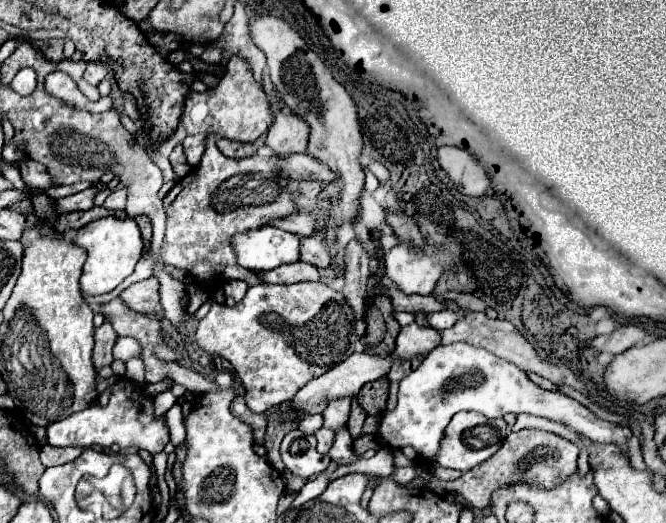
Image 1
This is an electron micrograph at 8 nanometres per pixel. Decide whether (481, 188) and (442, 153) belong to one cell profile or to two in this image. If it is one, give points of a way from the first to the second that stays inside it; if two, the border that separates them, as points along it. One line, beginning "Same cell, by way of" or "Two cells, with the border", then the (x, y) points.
Same cell, by way of (469, 168)

